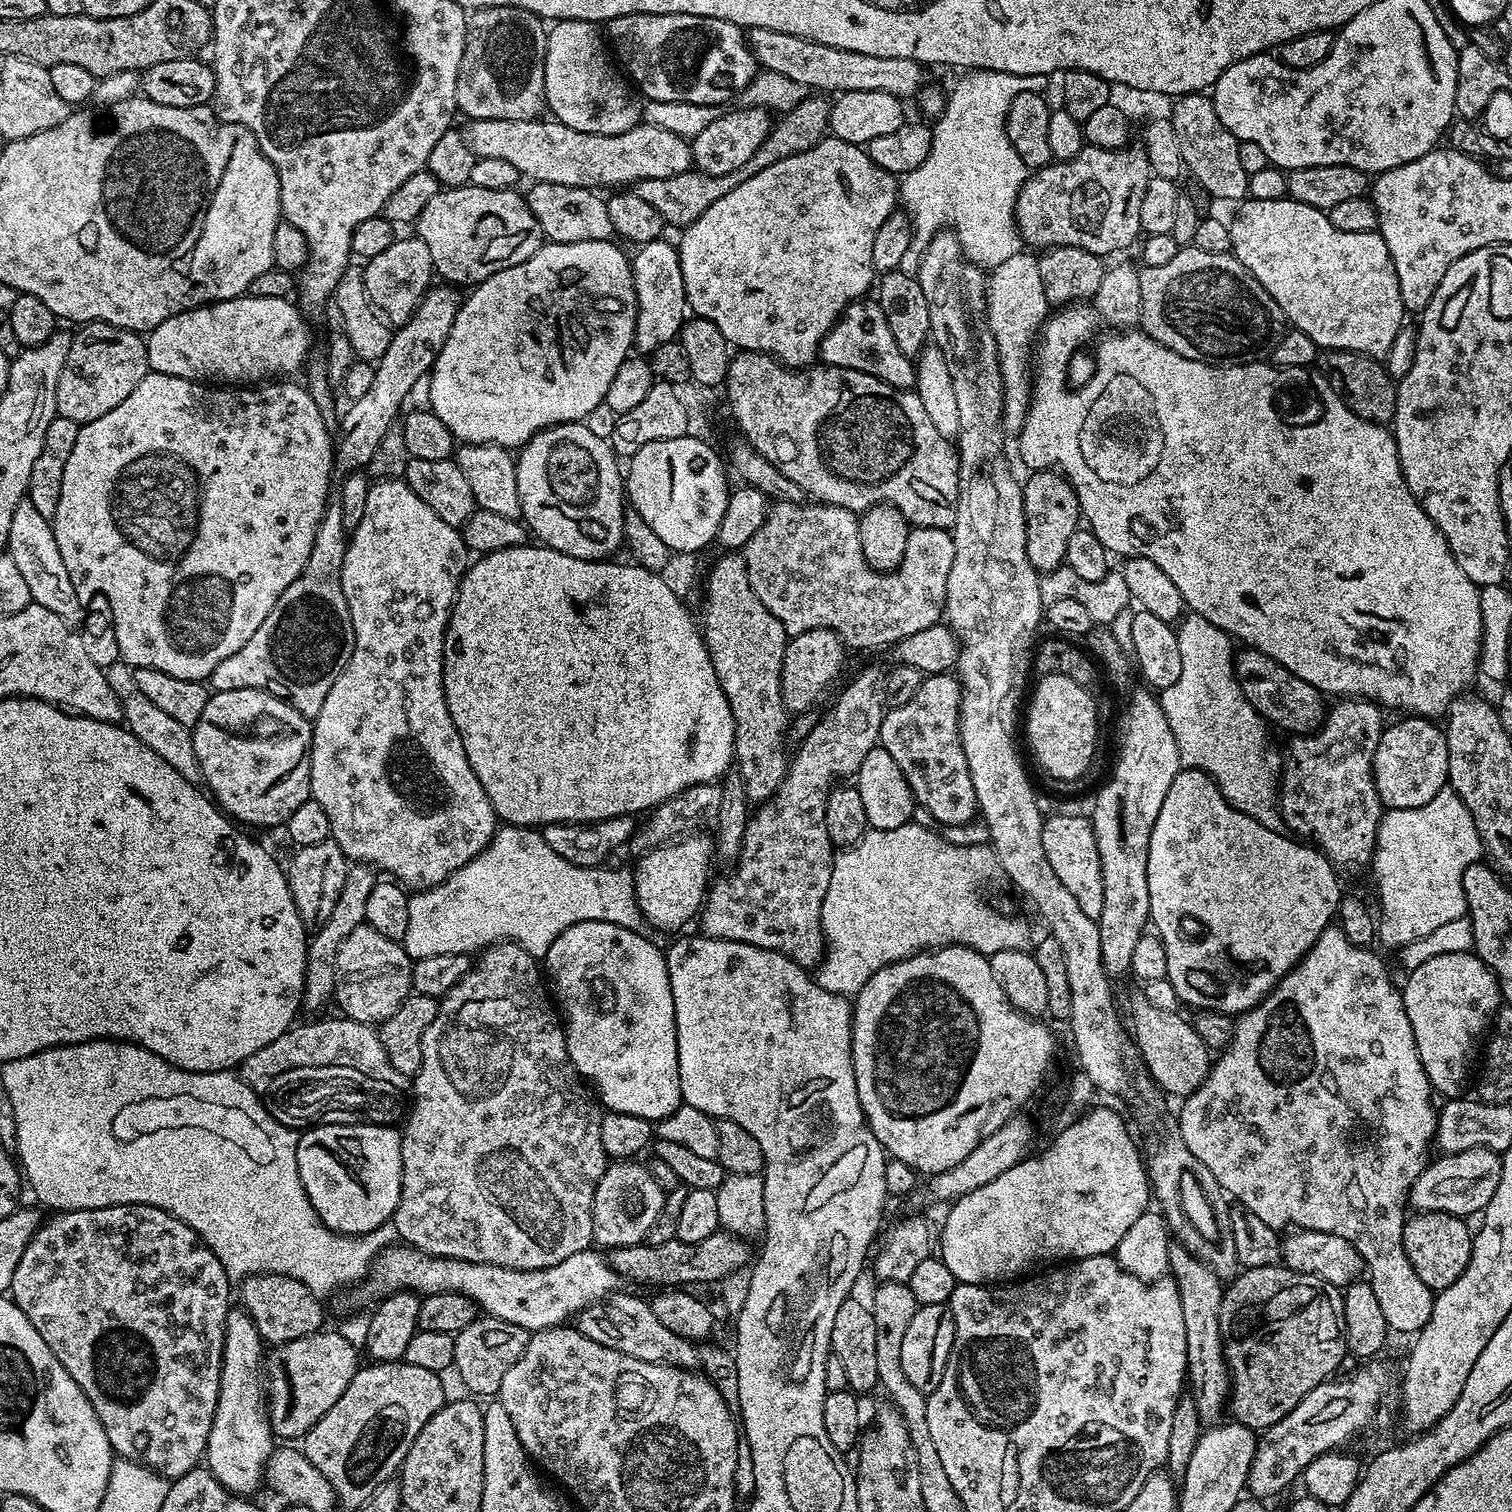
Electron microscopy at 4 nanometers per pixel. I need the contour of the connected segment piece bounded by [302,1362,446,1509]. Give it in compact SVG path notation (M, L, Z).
M372 1362L367 1366L357 1367L342 1398L302 1438L304 1456L322 1470L322 1478L330 1482L337 1501L356 1509L372 1499L382 1482L399 1473L422 1426L446 1403L443 1379L435 1372L403 1362Z

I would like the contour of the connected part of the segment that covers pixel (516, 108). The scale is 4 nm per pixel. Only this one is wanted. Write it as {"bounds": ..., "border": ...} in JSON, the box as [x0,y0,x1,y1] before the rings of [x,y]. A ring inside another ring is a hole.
{"bounds":[456,6,548,120],"border":[[[490,6],[475,9],[468,17],[462,66],[458,66],[456,106],[468,120],[534,120],[545,111],[544,59],[548,45],[545,21],[525,8]]]}

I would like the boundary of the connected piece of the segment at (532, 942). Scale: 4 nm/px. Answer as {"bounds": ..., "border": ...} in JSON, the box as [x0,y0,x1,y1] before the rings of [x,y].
{"bounds":[402,826,646,961],"border":[[[523,826],[497,827],[487,848],[482,849],[473,860],[466,862],[441,884],[417,891],[409,899],[410,923],[402,941],[404,952],[417,961],[434,958],[434,954],[472,954],[472,951],[475,953],[494,944],[511,942],[521,944],[531,956],[542,958],[550,950],[554,938],[578,922],[610,922],[632,932],[640,932],[646,921],[636,902],[632,872],[608,867],[583,868],[566,862],[566,858],[546,846],[539,831]]]}

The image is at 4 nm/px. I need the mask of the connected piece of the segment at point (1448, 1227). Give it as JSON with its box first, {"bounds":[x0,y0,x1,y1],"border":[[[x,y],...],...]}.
{"bounds":[1402,1212,1472,1293],"border":[[[1416,1212],[1409,1215],[1404,1221],[1402,1230],[1402,1246],[1406,1250],[1406,1258],[1410,1258],[1410,1266],[1414,1266],[1414,1274],[1426,1282],[1426,1286],[1433,1293],[1440,1292],[1446,1286],[1458,1282],[1462,1278],[1462,1272],[1470,1262],[1472,1253],[1472,1234],[1464,1225],[1459,1216],[1451,1216],[1445,1212]]]}

